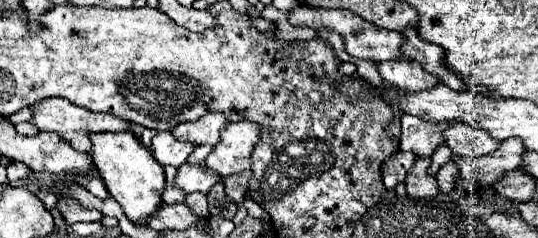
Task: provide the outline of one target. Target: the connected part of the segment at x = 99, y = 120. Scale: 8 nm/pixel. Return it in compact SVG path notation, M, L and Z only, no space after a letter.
M51 96L51 98L43 98L39 102L35 102L31 106L33 118L31 122L37 126L39 132L55 132L61 136L61 140L65 140L73 150L77 152L89 152L91 150L91 140L89 134L91 132L123 132L123 130L137 130L133 124L119 120L117 116L111 114L101 114L101 112L91 112L87 108L81 108L77 104L71 104L65 98L59 96Z

